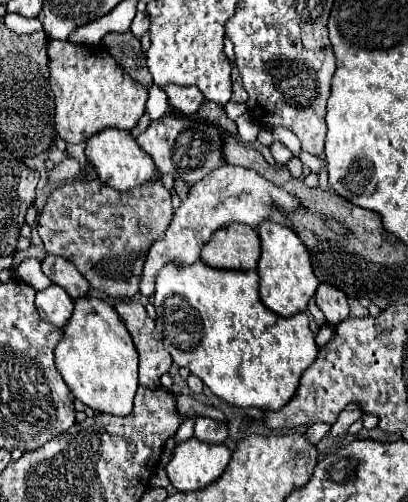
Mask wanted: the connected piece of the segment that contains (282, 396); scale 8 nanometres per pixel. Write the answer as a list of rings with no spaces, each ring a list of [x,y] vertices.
[[[204,262],[178,268],[166,264],[156,276],[156,292],[152,298],[156,306],[156,330],[162,336],[164,348],[172,354],[178,366],[188,368],[198,376],[218,398],[232,406],[254,406],[280,410],[298,390],[302,372],[314,362],[318,348],[310,330],[308,316],[304,312],[282,318],[268,310],[258,296],[258,274],[254,270],[218,270]]]

